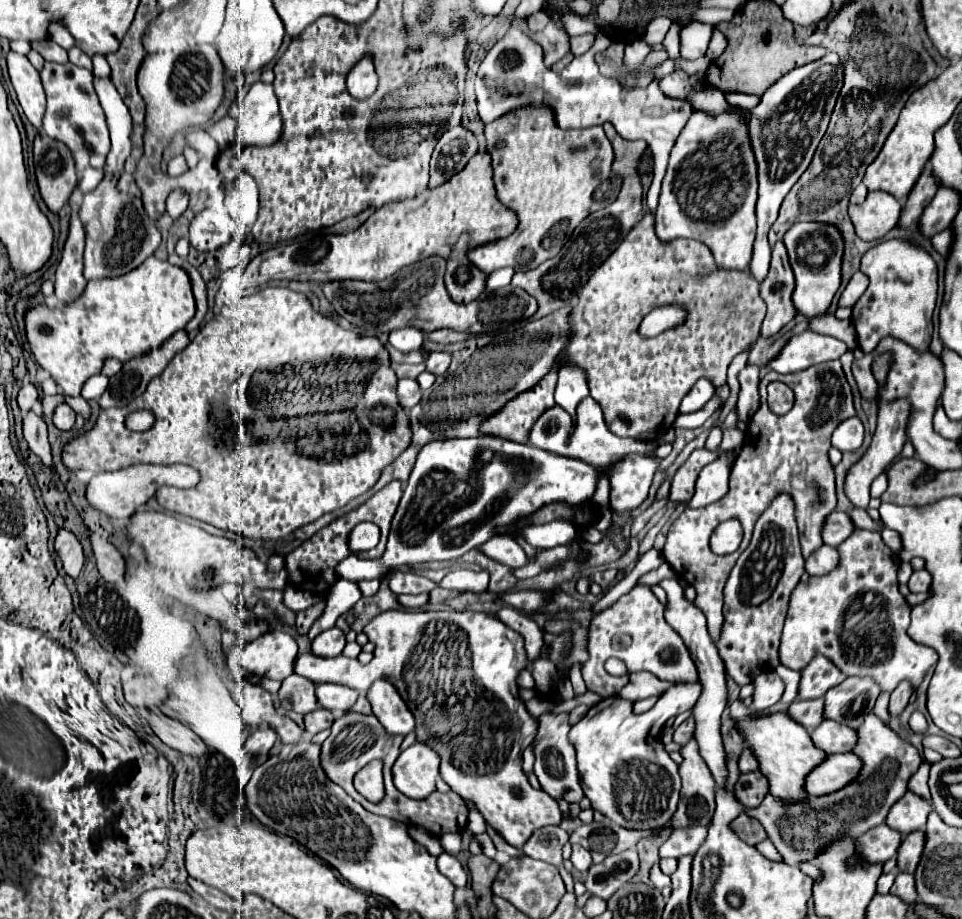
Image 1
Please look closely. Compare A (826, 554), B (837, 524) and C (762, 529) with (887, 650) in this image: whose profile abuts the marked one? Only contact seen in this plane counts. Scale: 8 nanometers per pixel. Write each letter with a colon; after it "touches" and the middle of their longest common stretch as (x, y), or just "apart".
A: touches (833, 570)
B: touches (846, 539)
C: touches (784, 623)

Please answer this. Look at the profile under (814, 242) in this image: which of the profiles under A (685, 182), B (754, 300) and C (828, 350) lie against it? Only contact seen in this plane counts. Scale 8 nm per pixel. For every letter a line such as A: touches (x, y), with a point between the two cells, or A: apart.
A: apart
B: apart
C: touches (830, 335)

